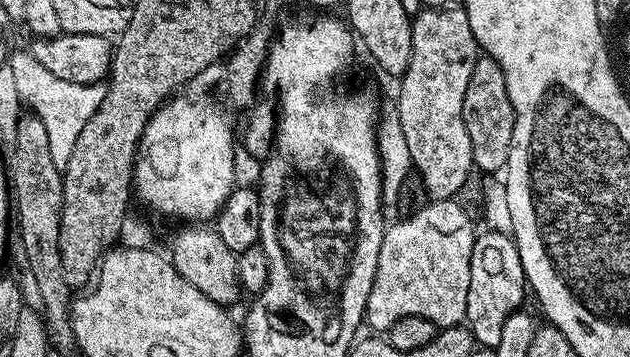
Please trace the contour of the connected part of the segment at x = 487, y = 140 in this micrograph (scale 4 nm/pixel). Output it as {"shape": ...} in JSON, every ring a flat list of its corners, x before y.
{"shape":[[479,57,476,68,472,68,472,80,468,82,468,92,464,92,464,124,472,139,472,160,475,171,486,176,494,176,505,171,508,152,512,148,514,109,508,100,508,84,504,72,494,58]]}

